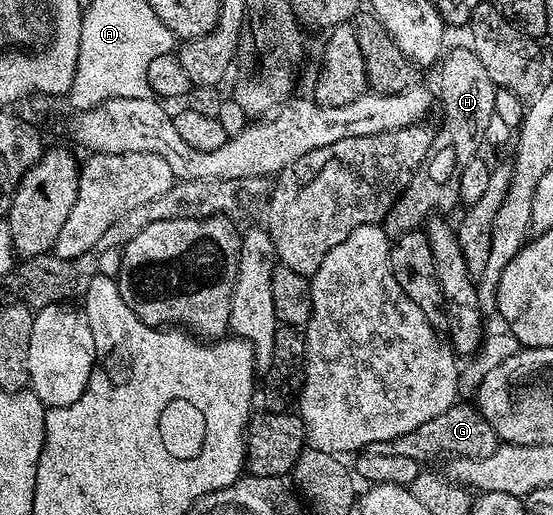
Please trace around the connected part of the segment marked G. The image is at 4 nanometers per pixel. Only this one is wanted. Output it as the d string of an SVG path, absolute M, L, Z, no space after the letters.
M458 402L438 417L411 430L411 433L387 443L374 444L371 450L385 455L407 456L420 464L426 464L439 458L447 460L455 456L487 458L488 455L495 454L500 443L494 428L483 418L476 405Z

